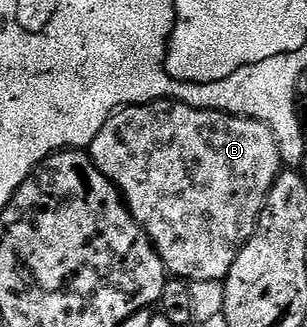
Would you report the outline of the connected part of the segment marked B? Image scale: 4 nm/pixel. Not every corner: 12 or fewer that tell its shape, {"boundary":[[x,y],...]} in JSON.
{"boundary":[[176,99],[87,154],[189,283],[228,277],[283,170],[263,121]]}

